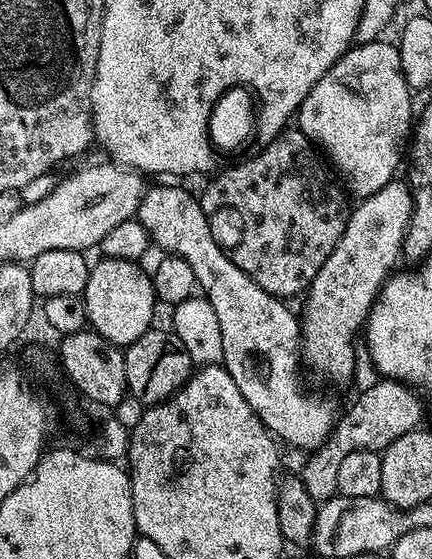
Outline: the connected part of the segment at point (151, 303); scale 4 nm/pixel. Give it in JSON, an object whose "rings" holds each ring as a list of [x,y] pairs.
{"rings":[[[100,258],[99,264],[91,267],[87,284],[82,293],[86,322],[90,330],[96,331],[102,339],[108,339],[119,347],[137,341],[145,332],[152,330],[151,318],[155,315],[157,300],[151,276],[142,271],[136,260]]]}

